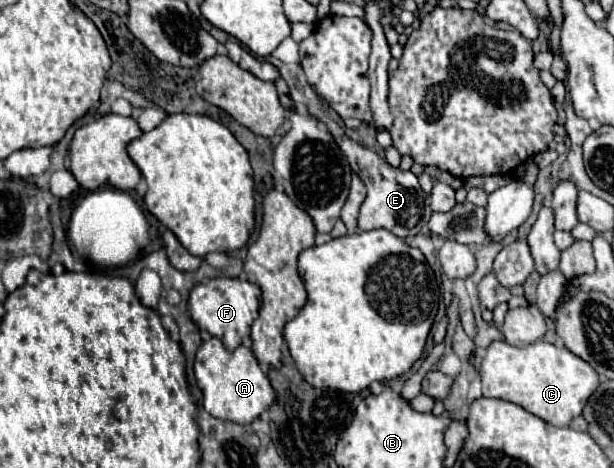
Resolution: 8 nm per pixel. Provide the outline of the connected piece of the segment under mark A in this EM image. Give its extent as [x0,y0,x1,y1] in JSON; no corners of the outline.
[193,337,277,423]

